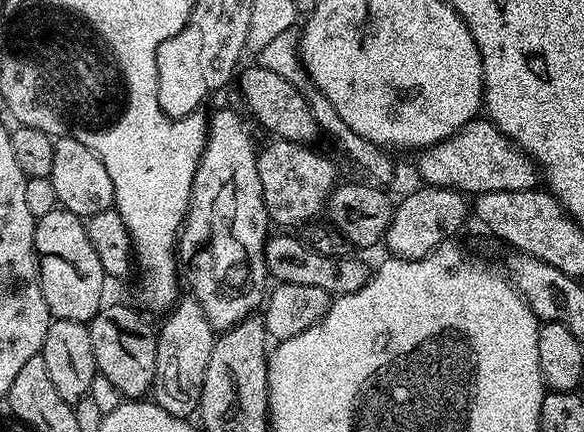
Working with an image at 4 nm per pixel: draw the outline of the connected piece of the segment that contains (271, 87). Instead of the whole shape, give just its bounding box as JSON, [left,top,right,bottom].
[239,63,319,145]

